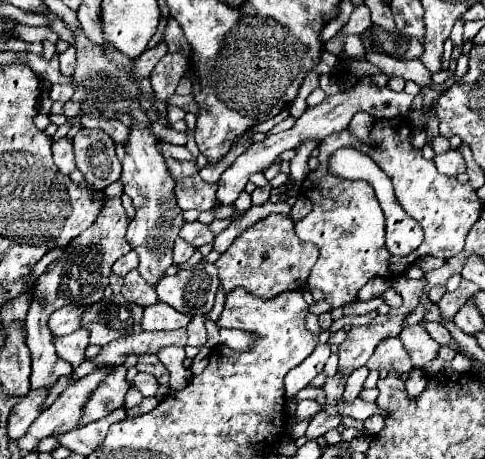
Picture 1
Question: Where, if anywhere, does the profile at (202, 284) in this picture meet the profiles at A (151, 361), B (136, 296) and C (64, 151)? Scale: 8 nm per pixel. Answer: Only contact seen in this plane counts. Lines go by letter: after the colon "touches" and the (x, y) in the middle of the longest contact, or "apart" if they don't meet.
A: apart
B: touches (156, 294)
C: apart

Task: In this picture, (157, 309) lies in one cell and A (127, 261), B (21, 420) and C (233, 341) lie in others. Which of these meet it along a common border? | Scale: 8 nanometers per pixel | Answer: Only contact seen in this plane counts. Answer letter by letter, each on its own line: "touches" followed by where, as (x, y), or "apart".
A: apart
B: apart
C: apart

